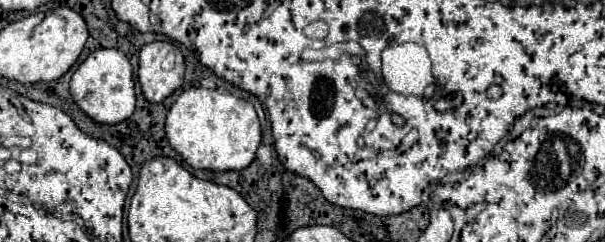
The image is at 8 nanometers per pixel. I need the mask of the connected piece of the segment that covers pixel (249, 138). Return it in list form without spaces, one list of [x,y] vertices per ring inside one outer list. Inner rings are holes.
[[[191,87],[183,91],[171,105],[165,121],[169,145],[193,169],[209,171],[241,171],[251,165],[255,151],[261,145],[261,125],[255,107],[231,93]]]

